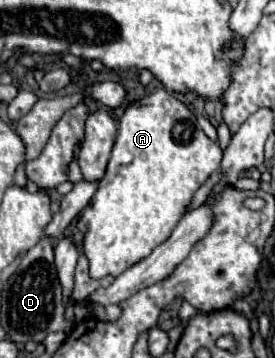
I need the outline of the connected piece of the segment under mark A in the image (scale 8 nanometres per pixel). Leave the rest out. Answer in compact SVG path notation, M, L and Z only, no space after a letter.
M156 88L144 98L126 104L122 118L118 120L118 136L110 152L106 174L100 180L92 202L76 218L76 228L84 234L84 254L90 262L92 278L100 280L106 274L118 276L162 244L184 216L186 206L200 184L218 170L220 158L220 146L204 134L192 108L164 88Z

